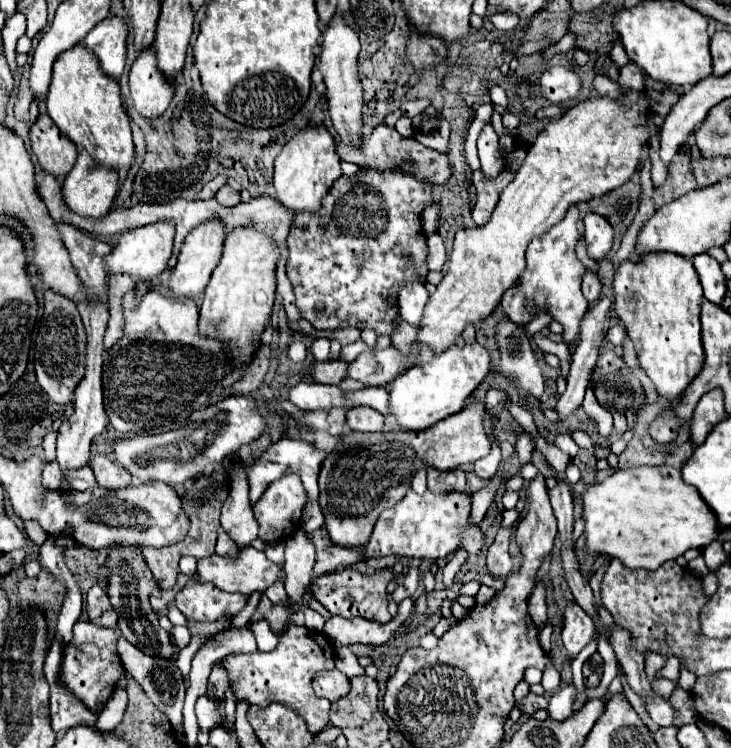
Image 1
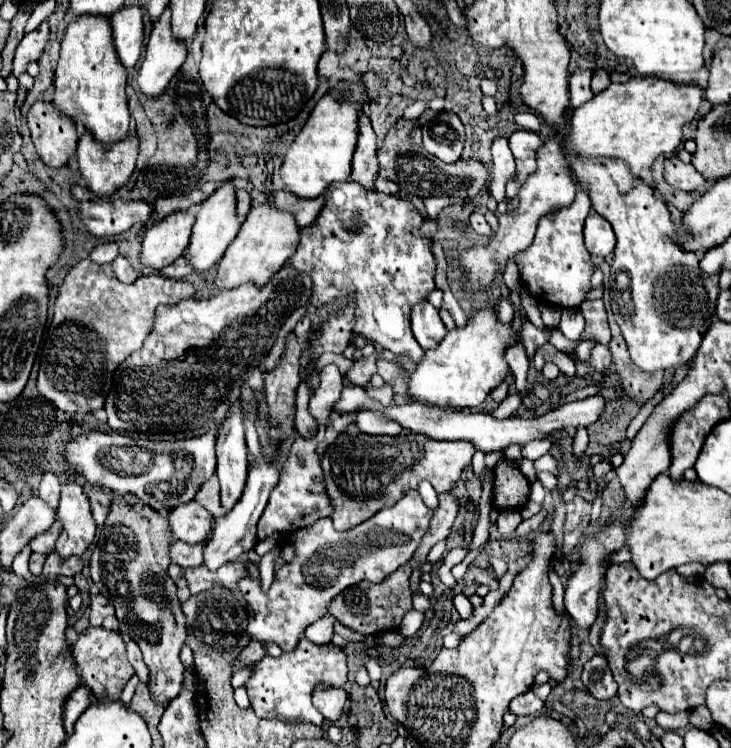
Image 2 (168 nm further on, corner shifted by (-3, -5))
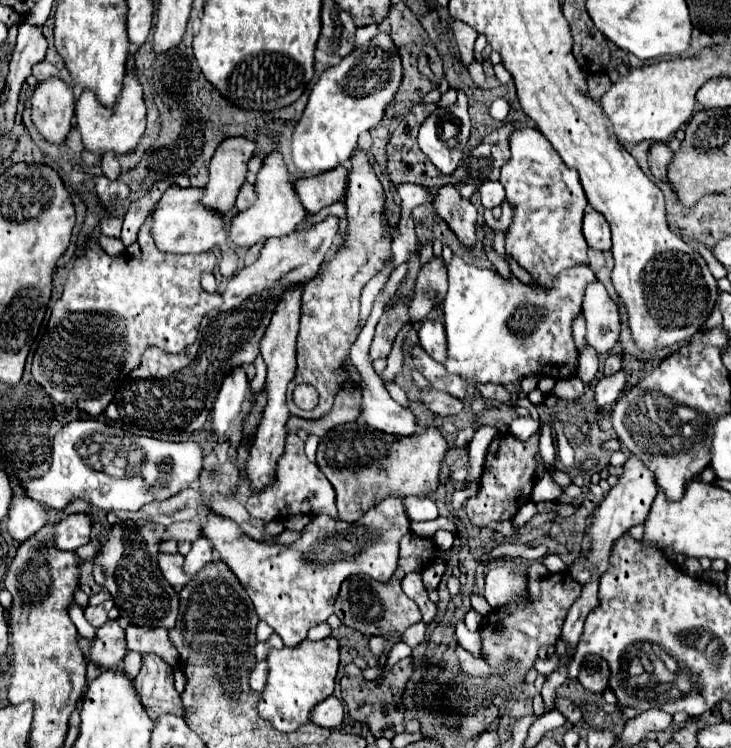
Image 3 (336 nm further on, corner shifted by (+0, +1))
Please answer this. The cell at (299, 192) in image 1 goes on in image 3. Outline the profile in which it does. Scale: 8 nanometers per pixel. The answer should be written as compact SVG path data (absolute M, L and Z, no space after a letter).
M377 34L369 46L355 50L341 64L327 68L311 90L307 108L293 132L291 156L301 174L321 174L345 166L357 148L361 132L379 124L403 78L397 48L387 34Z

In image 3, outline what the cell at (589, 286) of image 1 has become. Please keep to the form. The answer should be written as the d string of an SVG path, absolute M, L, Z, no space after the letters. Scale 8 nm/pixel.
M593 282L585 290L583 316L587 324L585 340L599 354L607 354L619 338L619 308L609 298L601 282Z

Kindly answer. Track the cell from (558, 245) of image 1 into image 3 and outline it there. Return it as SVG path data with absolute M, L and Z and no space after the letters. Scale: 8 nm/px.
M515 122L515 130L509 136L509 146L511 146L511 158L501 168L501 178L499 178L499 182L503 184L507 192L509 204L515 208L513 222L505 238L505 248L507 248L507 254L511 254L517 260L517 264L533 276L535 282L539 282L543 288L551 288L559 272L579 264L589 264L587 242L581 234L581 220L587 206L587 198L581 188L577 172L563 164L561 156L555 152L551 142L537 128Z

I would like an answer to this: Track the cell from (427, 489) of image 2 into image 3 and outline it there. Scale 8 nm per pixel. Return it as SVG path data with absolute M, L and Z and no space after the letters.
M407 496L405 510L411 520L433 520L439 516L437 506L429 496Z

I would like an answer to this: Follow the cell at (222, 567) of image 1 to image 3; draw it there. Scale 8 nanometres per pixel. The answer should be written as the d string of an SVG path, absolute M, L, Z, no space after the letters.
M159 554L159 568L161 568L165 580L175 588L183 588L189 582L187 572L183 572L181 554Z

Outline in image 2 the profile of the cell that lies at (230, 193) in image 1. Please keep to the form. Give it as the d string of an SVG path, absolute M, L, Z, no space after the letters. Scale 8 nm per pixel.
M240 186L240 188L236 190L236 198L238 198L238 214L240 214L240 216L246 216L248 210L250 210L250 206L252 206L250 194Z

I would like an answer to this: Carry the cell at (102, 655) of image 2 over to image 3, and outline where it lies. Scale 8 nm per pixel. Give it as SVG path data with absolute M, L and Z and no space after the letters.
M109 620L107 624L103 624L103 626L97 628L95 638L91 640L87 662L95 664L99 668L119 670L125 654L127 654L125 632L119 626L119 622Z

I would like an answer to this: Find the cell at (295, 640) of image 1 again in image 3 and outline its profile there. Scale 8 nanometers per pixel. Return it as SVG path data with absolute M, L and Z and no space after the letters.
M333 636L319 642L303 640L295 648L285 646L281 650L269 650L267 684L261 692L261 700L257 702L259 716L269 720L281 732L295 732L299 726L307 724L313 706L333 694L339 656L339 642Z

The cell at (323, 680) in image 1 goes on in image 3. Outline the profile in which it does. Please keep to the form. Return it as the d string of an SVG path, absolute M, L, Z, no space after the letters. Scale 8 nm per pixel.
M335 696L325 698L319 702L311 712L311 722L323 726L323 728L337 728L343 722L343 704Z

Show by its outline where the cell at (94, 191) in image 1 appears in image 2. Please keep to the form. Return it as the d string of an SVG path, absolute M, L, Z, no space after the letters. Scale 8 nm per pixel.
M84 130L84 134L78 140L78 148L76 148L76 158L80 164L80 174L82 174L84 184L98 196L112 196L120 186L124 186L128 182L130 174L134 172L138 146L140 146L138 132L128 134L122 142L102 144L90 134L90 130Z

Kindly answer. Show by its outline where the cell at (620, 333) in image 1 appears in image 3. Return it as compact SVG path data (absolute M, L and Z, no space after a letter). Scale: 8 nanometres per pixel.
M587 344L583 350L579 350L579 372L577 378L583 382L591 382L599 370L599 354Z

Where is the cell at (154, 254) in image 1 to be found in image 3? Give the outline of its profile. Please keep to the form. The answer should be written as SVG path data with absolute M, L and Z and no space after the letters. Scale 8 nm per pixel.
M169 188L155 206L151 236L161 252L175 252L175 254L189 254L189 252L207 252L213 246L225 242L225 224L223 220L201 206L201 188Z

